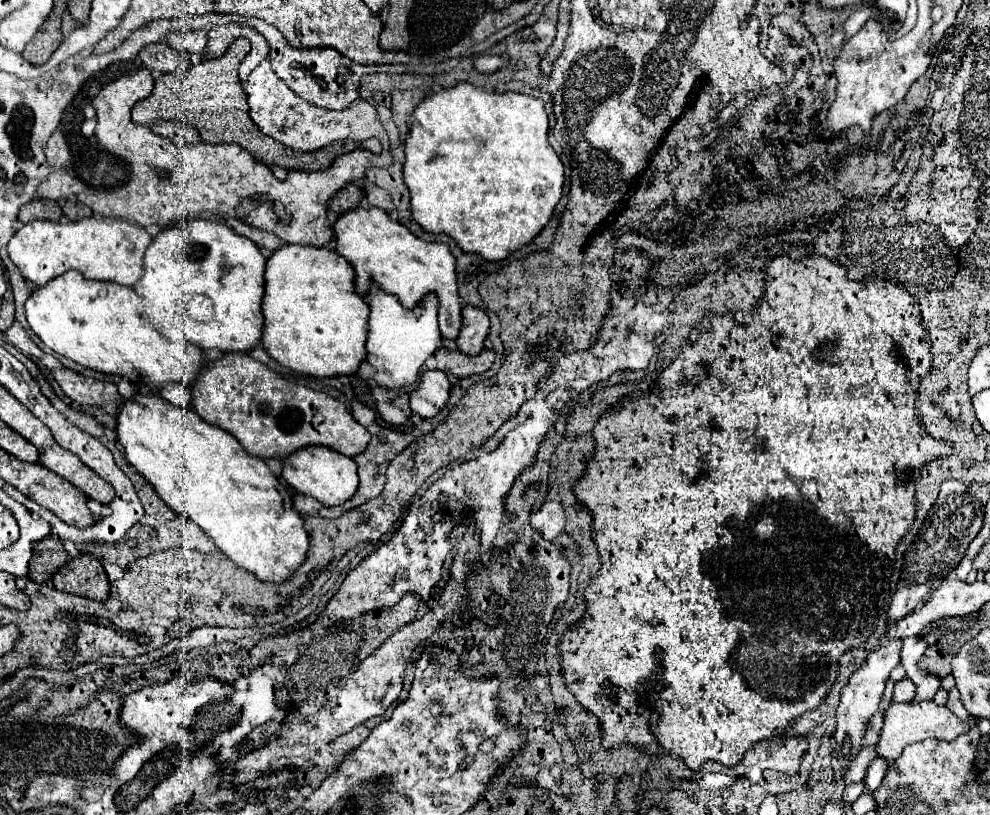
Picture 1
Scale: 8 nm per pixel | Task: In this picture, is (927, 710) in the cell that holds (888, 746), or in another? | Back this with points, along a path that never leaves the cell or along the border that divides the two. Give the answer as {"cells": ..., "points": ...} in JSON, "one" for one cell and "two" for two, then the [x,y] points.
{"cells":"one","points":[[908,729]]}

